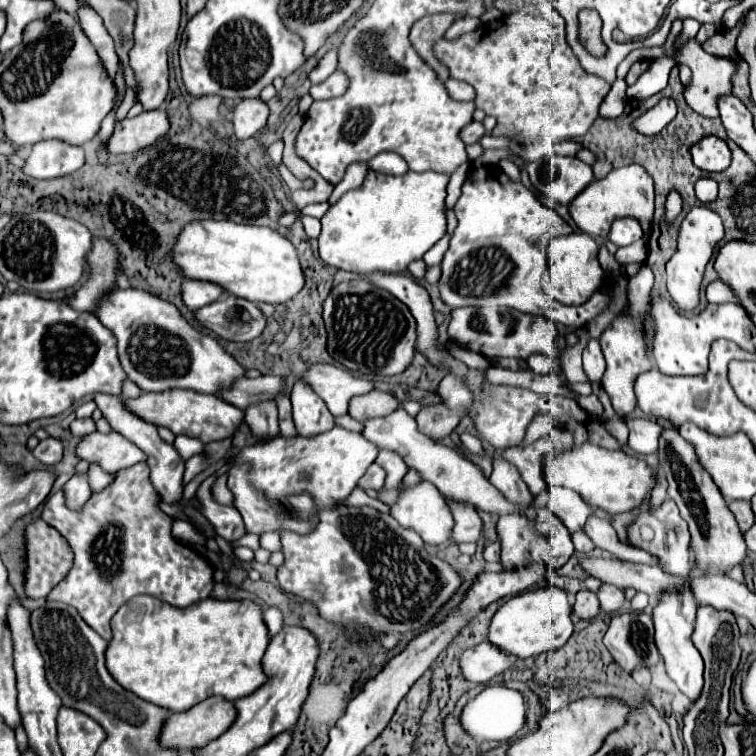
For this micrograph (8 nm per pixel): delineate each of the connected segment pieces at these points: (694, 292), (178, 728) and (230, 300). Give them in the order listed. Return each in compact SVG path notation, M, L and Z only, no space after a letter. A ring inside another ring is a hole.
M705 206L691 208L685 220L681 222L679 238L677 238L677 252L667 262L667 290L679 308L695 308L699 304L699 288L701 288L705 264L711 260L713 250L723 240L723 236L725 236L723 222L719 220L719 214L711 212Z
M211 696L203 700L201 704L179 712L179 714L169 714L165 720L165 730L161 732L163 738L161 744L167 748L177 748L177 750L191 750L191 748L203 748L211 740L219 738L235 720L235 706L229 700L223 700L221 696Z
M237 296L219 298L215 304L197 308L193 316L203 328L231 342L249 342L265 328L265 316L261 310L253 302Z

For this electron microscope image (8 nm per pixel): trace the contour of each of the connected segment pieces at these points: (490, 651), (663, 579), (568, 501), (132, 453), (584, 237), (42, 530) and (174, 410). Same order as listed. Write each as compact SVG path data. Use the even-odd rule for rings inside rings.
M477 644L467 648L459 658L459 668L465 680L475 684L489 684L493 676L503 674L513 666L513 658L503 656L493 644Z
M583 556L579 560L579 566L583 568L583 572L601 582L613 584L621 590L631 586L639 592L649 594L653 600L659 596L663 588L675 586L675 580L671 580L665 572L661 572L659 566L635 564L617 558L593 558L593 556Z
M545 488L533 500L531 510L537 512L543 506L549 506L563 520L563 524L567 524L571 532L583 530L585 522L593 516L593 510L581 500L581 496L567 488Z
M93 432L89 436L83 436L75 448L75 456L89 464L99 464L105 472L119 472L147 460L147 454L141 448L117 432Z
M571 232L557 236L549 242L549 274L543 278L543 290L557 302L567 306L579 306L589 300L589 296L603 284L605 272L597 262L597 242L585 232Z
M37 518L33 524L27 526L27 582L25 582L25 592L29 598L45 598L51 588L55 588L63 576L67 576L73 560L73 552L69 544L63 540L63 536L51 528L47 522Z
M165 390L165 392L145 392L137 398L125 398L123 400L125 408L143 418L149 424L155 426L165 426L169 428L175 436L185 434L191 438L199 438L203 444L211 440L221 440L227 436L233 436L239 424L243 422L243 412L219 396L213 394L199 394L193 390Z

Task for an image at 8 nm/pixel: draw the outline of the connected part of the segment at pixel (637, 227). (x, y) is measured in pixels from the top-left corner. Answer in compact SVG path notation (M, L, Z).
M619 218L611 226L609 240L617 246L629 246L629 244L637 242L641 236L643 236L643 230L641 230L641 224L637 218Z

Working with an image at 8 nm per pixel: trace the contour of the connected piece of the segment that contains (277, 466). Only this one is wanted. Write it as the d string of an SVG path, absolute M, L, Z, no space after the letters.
M331 428L319 436L277 436L245 446L229 460L227 488L233 492L233 506L239 510L245 530L253 534L263 532L297 532L309 534L317 524L317 516L303 520L293 514L287 498L297 494L309 494L315 500L317 510L337 508L355 490L361 476L377 458L377 446L365 440L361 434L345 428Z

